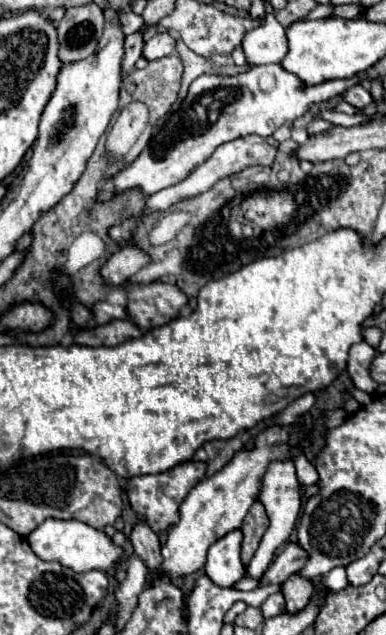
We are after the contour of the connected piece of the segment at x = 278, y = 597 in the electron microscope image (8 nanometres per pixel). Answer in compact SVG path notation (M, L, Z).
M275 592L271 594L263 604L261 604L261 612L263 612L263 618L271 618L271 616L277 616L281 614L285 608L283 608L285 600L283 600L283 594L281 592Z

